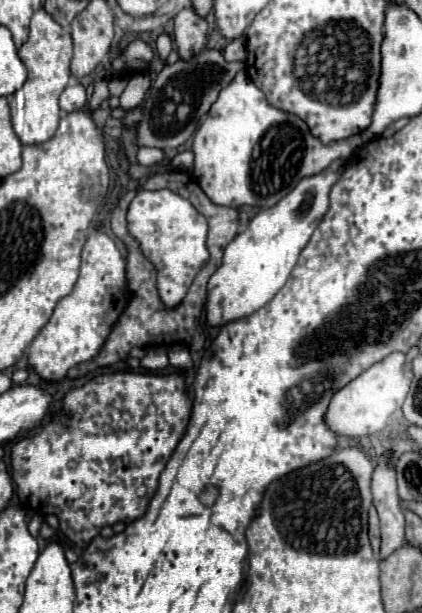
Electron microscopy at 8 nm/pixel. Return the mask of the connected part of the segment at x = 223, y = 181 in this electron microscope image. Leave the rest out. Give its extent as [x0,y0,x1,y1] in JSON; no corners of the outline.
[192,71,362,209]

